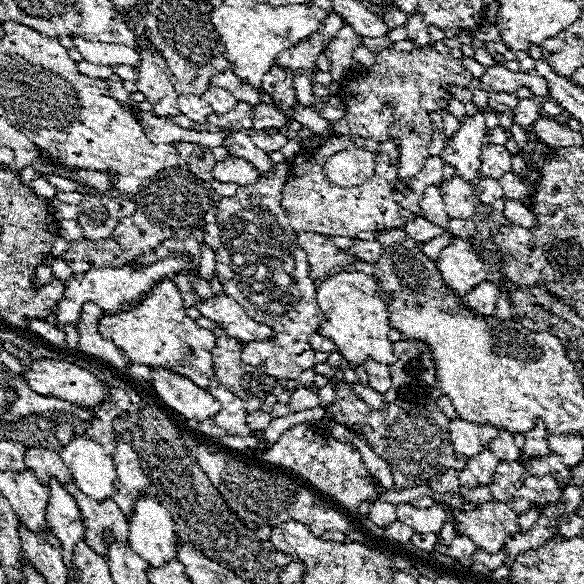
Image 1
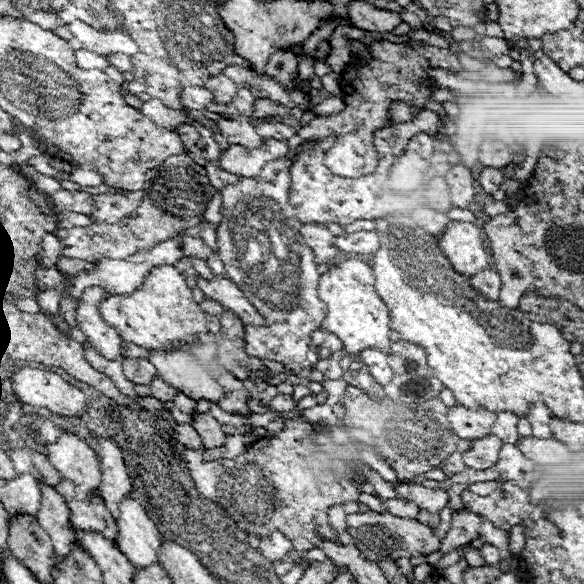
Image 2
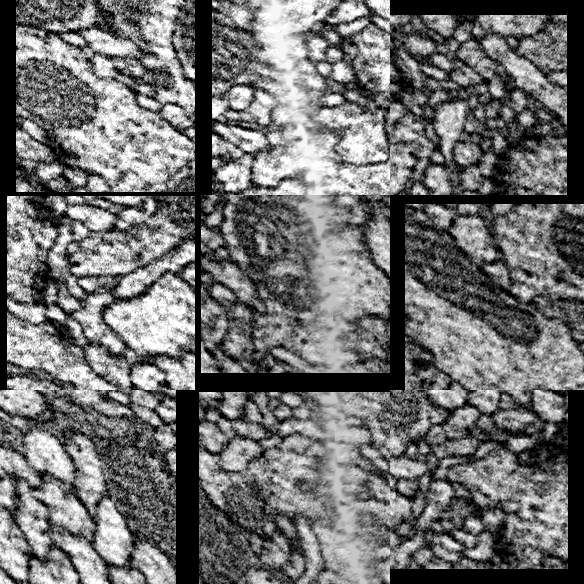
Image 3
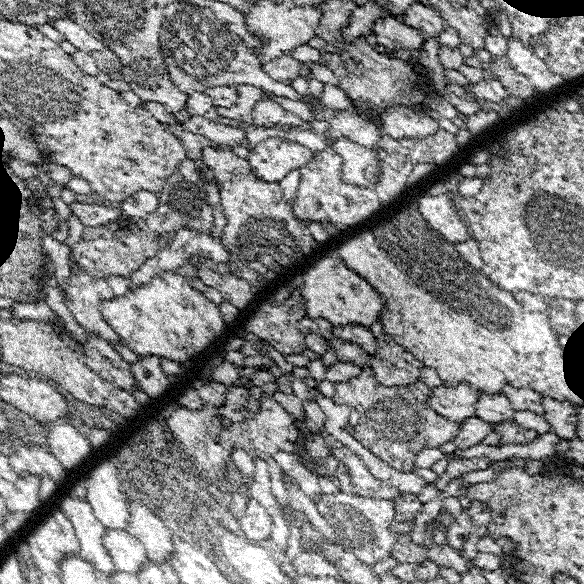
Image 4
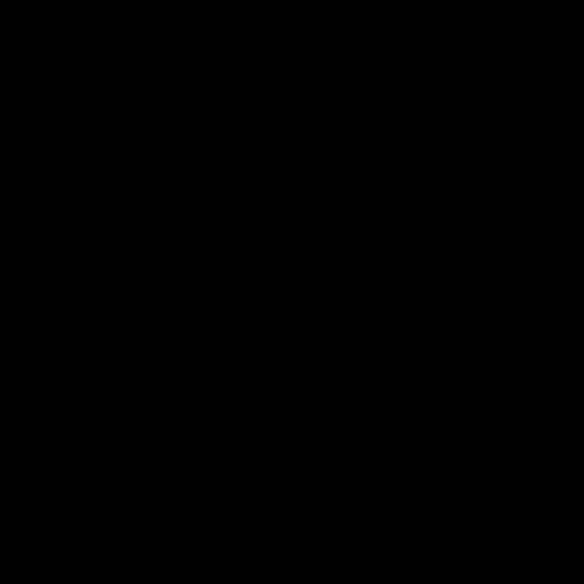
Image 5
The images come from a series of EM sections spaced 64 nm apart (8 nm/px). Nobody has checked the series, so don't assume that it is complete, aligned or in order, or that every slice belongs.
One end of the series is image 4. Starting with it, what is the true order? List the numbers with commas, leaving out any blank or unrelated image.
4, 3, 2, 1

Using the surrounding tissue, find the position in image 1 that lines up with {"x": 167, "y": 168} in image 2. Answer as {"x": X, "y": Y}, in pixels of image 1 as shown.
{"x": 162, "y": 178}

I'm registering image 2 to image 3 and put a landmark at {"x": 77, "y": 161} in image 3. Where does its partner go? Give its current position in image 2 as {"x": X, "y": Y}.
{"x": 59, "y": 153}

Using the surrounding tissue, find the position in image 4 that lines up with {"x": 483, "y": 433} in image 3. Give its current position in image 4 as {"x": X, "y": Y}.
{"x": 496, "y": 452}

